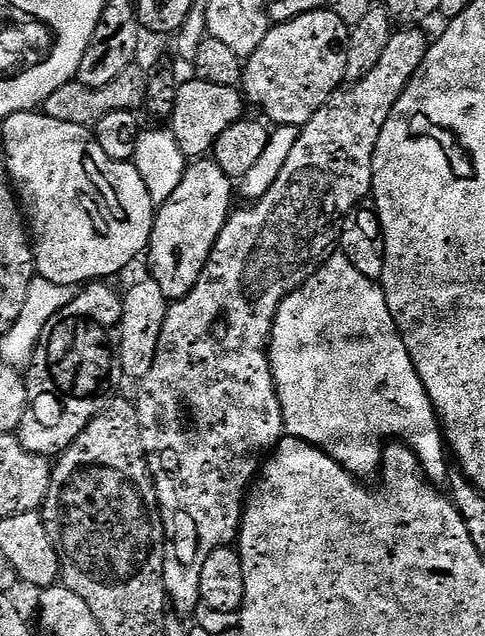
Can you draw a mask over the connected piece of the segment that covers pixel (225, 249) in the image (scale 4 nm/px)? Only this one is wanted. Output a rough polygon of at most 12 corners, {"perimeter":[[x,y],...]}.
{"perimeter":[[397,29],[168,304],[135,426],[181,615],[281,442],[282,300],[370,194]]}

